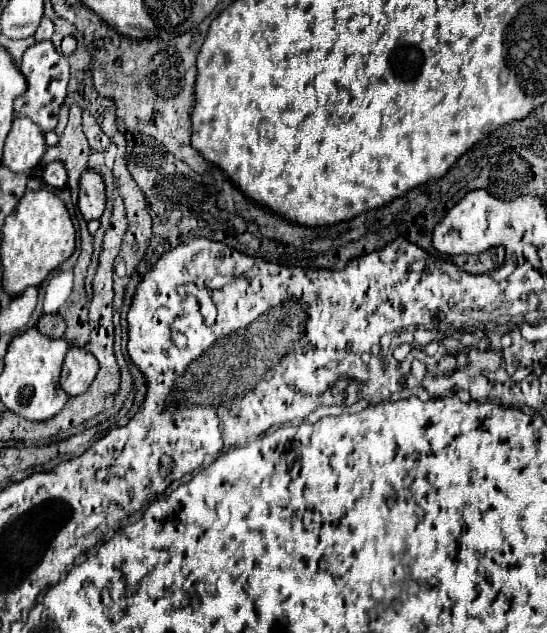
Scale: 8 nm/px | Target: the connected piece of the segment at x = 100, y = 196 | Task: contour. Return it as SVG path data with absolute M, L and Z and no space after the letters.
M87 170L79 180L79 210L83 218L99 220L105 212L107 196L105 196L105 180L101 174Z

